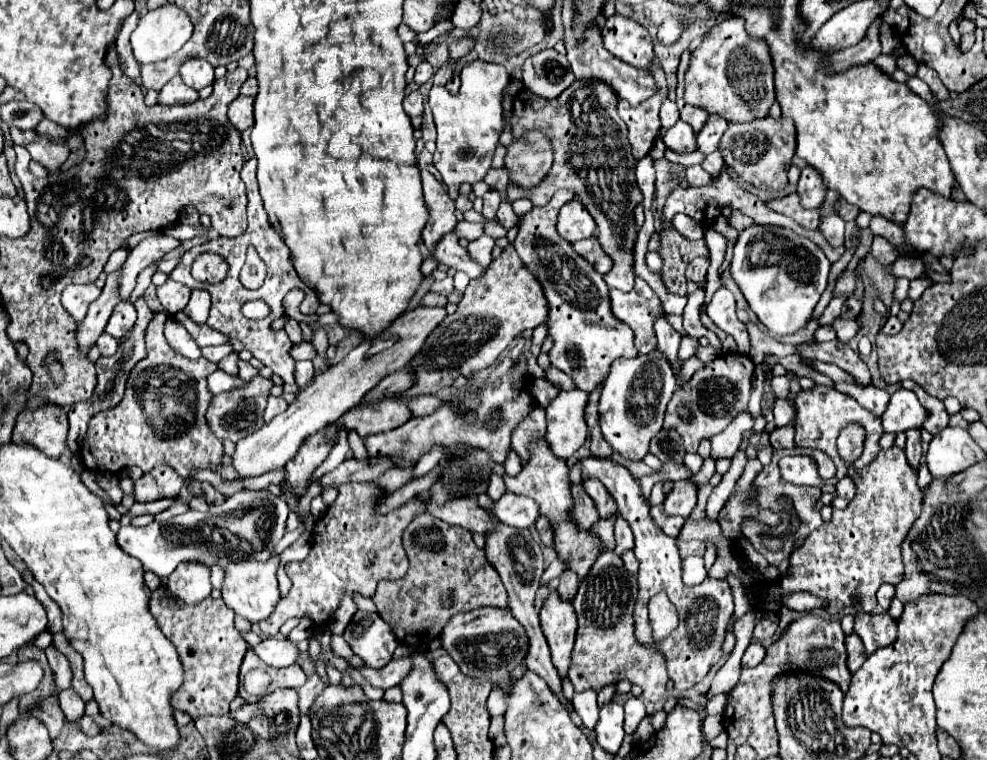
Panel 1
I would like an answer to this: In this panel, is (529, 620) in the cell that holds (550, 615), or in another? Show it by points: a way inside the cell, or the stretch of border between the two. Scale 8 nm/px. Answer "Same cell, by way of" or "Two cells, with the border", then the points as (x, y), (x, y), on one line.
Two cells, with the border (539, 612), (542, 633), (549, 645), (555, 672), (558, 672), (559, 680), (561, 680)

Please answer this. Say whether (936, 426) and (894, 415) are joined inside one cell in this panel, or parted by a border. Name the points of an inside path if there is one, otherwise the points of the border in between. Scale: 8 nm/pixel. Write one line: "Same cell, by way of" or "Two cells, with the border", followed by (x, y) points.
Two cells, with the border (902, 388), (906, 388), (910, 391), (913, 391), (918, 396), (918, 401), (920, 401), (922, 407), (927, 411), (926, 420), (922, 423), (921, 427)

